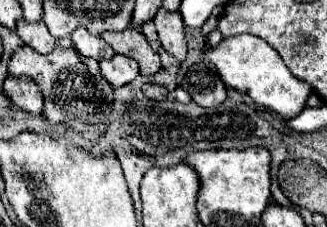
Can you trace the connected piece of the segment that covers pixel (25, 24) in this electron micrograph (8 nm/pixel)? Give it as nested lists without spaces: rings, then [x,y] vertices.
[[[21,18],[17,22],[17,34],[21,36],[21,40],[25,44],[29,44],[31,48],[35,48],[41,54],[51,52],[51,48],[55,46],[55,38],[47,32],[47,26],[39,20],[39,22],[29,22],[25,18]]]

